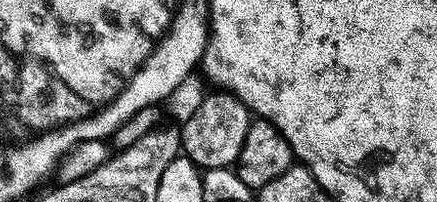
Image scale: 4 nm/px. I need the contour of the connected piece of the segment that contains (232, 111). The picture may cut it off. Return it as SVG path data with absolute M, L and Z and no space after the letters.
M218 92L222 94L210 94L190 114L186 123L181 123L182 150L187 158L195 163L203 171L212 168L233 167L240 156L240 148L244 148L244 138L248 136L248 130L252 121L252 111L247 108L235 94Z

